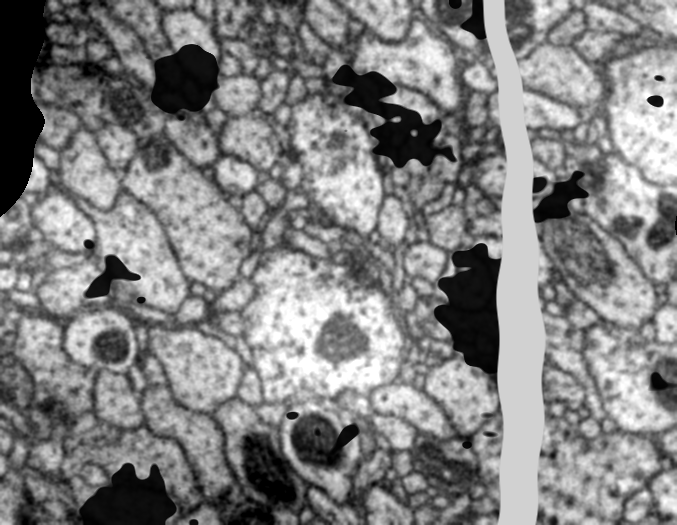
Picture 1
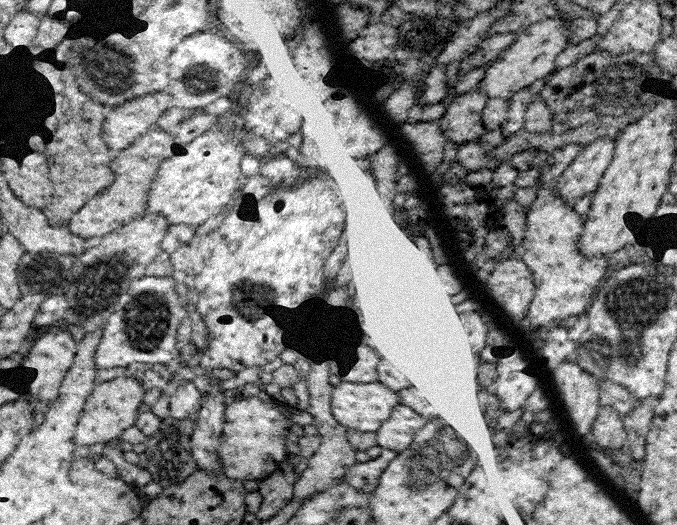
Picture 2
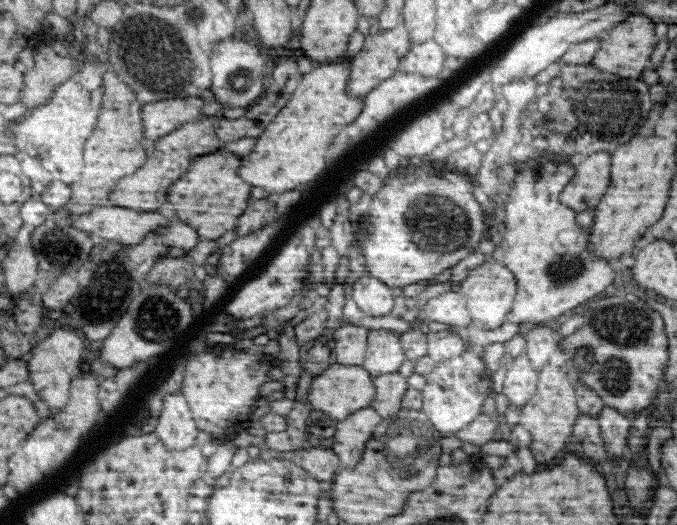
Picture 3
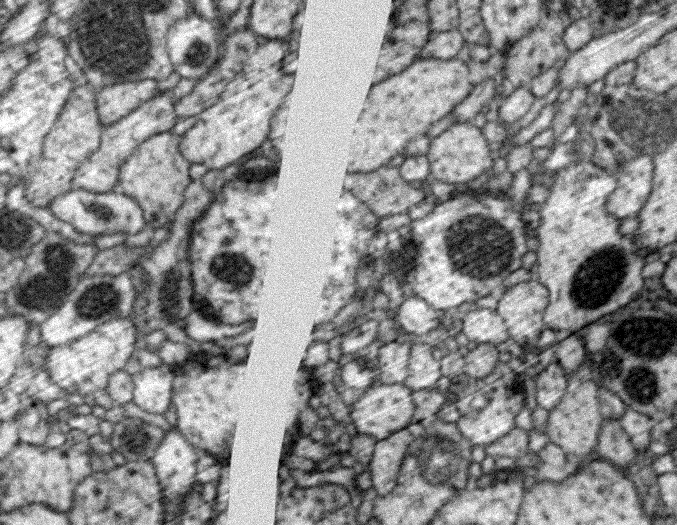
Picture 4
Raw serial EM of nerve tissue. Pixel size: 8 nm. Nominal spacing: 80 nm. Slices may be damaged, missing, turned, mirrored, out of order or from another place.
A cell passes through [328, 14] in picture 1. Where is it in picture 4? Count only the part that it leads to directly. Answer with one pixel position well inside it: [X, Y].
[635, 182]

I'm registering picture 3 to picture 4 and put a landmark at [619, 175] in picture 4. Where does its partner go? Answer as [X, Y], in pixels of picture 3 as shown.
[580, 161]

